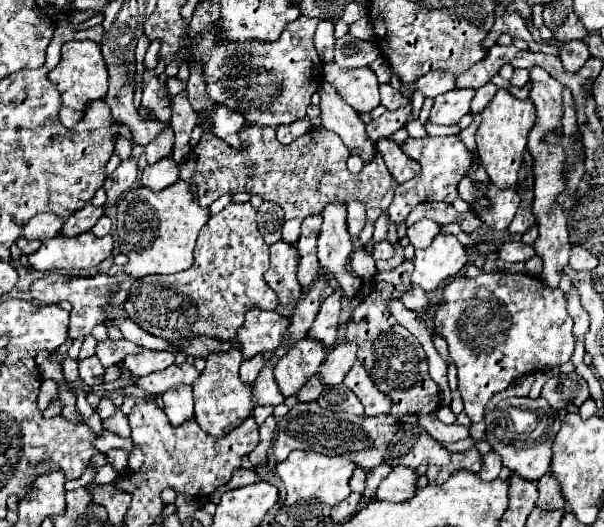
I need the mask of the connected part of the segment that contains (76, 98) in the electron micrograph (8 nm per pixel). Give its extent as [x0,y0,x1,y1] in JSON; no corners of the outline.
[48,41,108,129]

